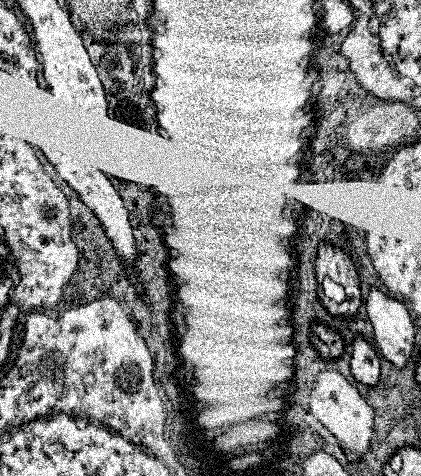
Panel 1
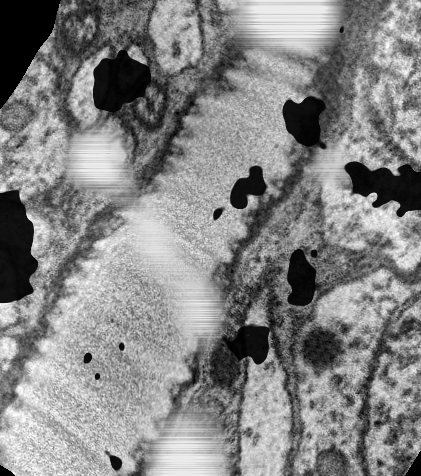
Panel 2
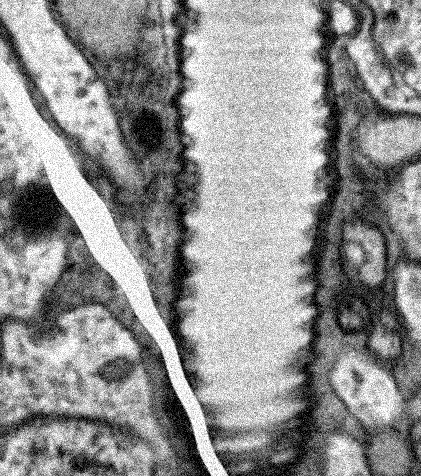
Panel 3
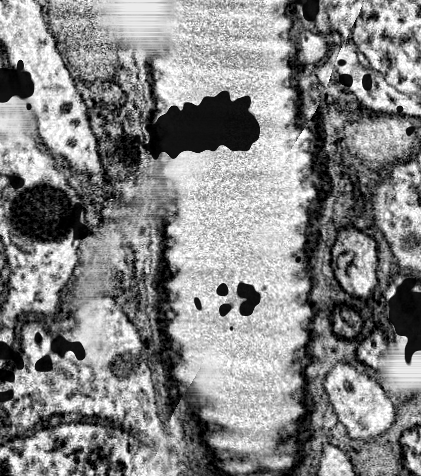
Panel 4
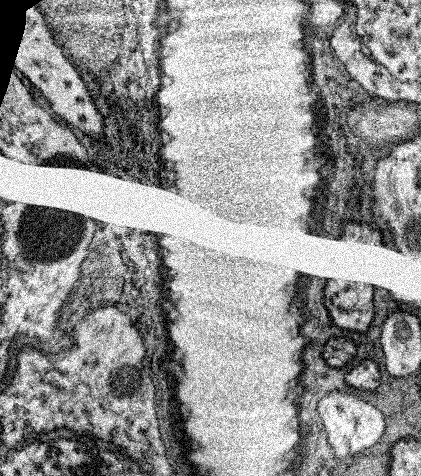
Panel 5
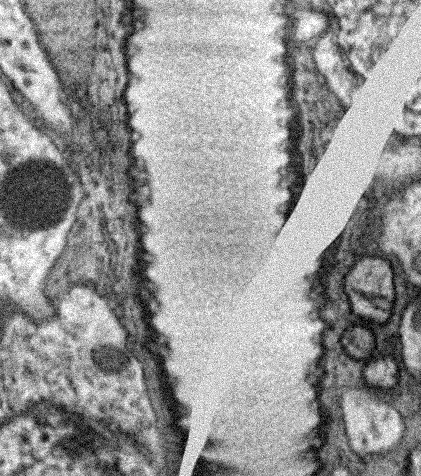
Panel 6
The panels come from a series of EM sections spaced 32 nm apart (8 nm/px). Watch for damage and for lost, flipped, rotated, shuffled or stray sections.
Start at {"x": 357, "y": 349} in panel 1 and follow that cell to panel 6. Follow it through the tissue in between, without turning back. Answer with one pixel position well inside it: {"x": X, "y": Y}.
{"x": 381, "y": 373}

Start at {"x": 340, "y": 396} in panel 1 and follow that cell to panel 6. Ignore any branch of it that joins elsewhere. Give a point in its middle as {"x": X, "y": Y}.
{"x": 372, "y": 427}

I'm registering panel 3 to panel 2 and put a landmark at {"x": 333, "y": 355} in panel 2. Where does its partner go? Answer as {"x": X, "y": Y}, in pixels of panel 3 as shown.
{"x": 24, "y": 209}

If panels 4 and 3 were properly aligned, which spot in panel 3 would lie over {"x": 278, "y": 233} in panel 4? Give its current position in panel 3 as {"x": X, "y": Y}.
{"x": 290, "y": 239}

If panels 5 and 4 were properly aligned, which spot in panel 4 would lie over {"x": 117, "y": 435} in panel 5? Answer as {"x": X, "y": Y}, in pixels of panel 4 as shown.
{"x": 117, "y": 415}

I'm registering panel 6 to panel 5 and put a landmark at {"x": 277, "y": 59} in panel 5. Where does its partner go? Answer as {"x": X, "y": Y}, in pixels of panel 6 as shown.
{"x": 258, "y": 73}

